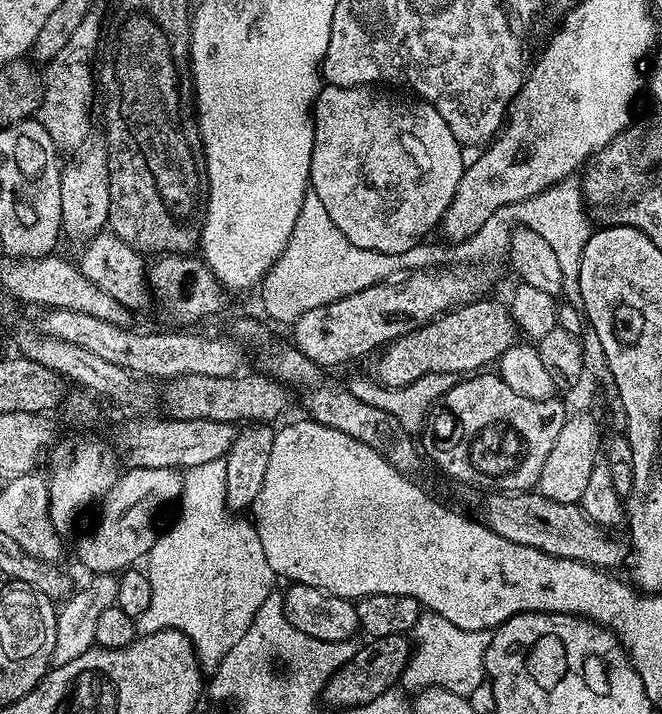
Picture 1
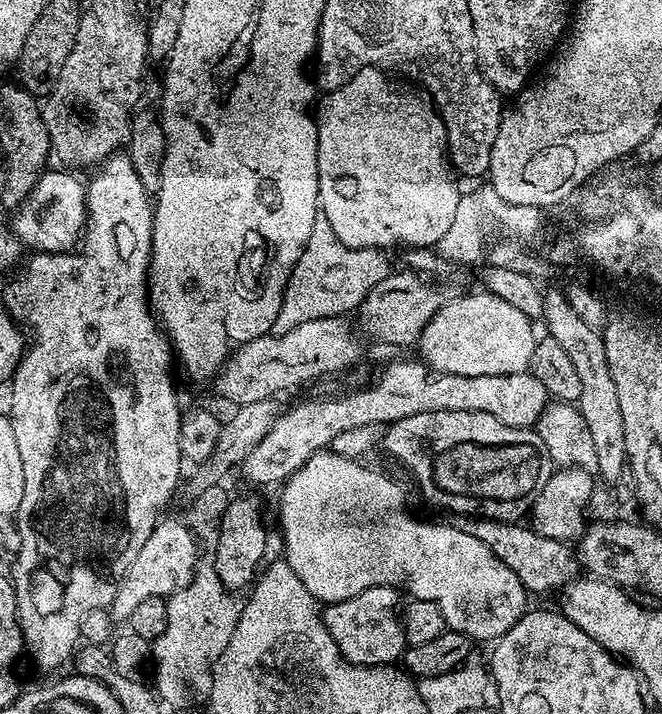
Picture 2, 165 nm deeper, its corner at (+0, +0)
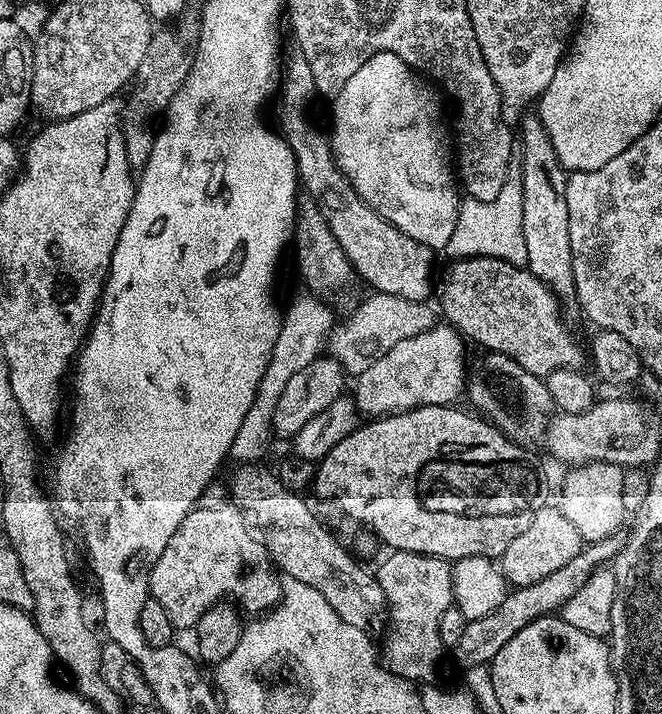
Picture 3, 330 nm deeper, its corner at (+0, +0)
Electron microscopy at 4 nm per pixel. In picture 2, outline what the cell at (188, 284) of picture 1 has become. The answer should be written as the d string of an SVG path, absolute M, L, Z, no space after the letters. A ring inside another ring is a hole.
M113 154L95 169L96 177L86 184L86 195L88 198L88 222L82 237L82 243L71 252L36 252L35 254L23 261L19 265L16 277L9 282L4 288L4 304L7 315L13 320L19 322L30 333L30 343L27 345L24 357L20 360L20 365L16 367L16 373L13 374L10 381L10 389L12 388L12 412L10 411L10 419L12 429L14 430L14 439L18 442L18 454L22 454L22 462L24 463L24 489L22 490L22 502L16 511L16 525L18 526L18 538L20 539L20 549L14 553L16 560L12 564L12 572L10 571L10 579L13 588L16 590L16 620L20 624L20 629L24 635L24 646L27 655L32 655L32 660L40 668L56 668L59 664L64 664L73 659L74 653L77 651L78 645L81 643L79 627L82 623L82 616L87 611L95 608L107 609L111 605L113 598L116 597L116 590L120 587L120 580L124 577L125 567L138 555L138 550L142 550L142 546L146 546L146 538L150 538L150 534L155 530L158 521L161 519L160 511L164 508L164 503L171 498L182 484L182 476L180 478L180 460L182 461L182 453L180 450L180 421L182 419L182 408L176 405L176 388L172 385L172 364L174 368L174 353L172 345L165 333L158 327L158 321L150 307L148 299L148 267L152 261L152 210L153 201L150 199L149 189L145 188L144 183L138 178L138 172L134 170L131 155Z

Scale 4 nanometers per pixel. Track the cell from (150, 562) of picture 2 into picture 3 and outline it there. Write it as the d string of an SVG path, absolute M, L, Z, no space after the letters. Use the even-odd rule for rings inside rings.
M227 503L221 508L197 506L190 514L186 514L182 526L178 526L166 550L162 550L162 556L147 573L151 599L162 602L166 614L170 614L173 629L195 629L202 614L206 614L206 610L210 610L225 598L235 602L245 613L256 612L252 614L263 614L275 608L278 603L281 577L268 554L268 545L250 527L250 520L245 512L237 508L235 503Z

